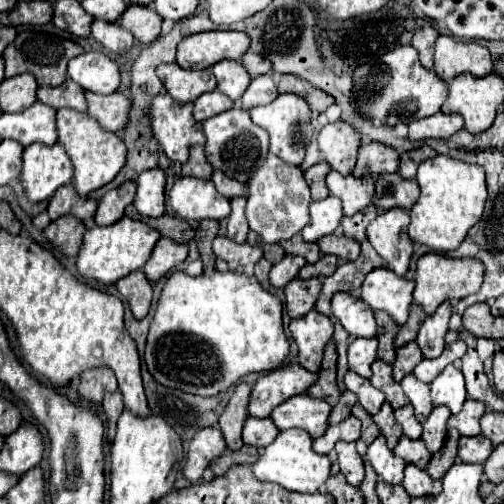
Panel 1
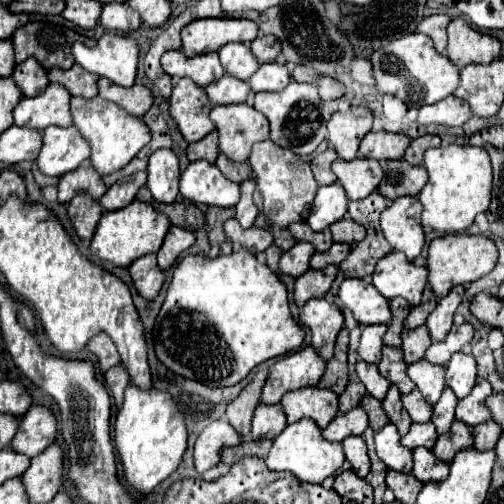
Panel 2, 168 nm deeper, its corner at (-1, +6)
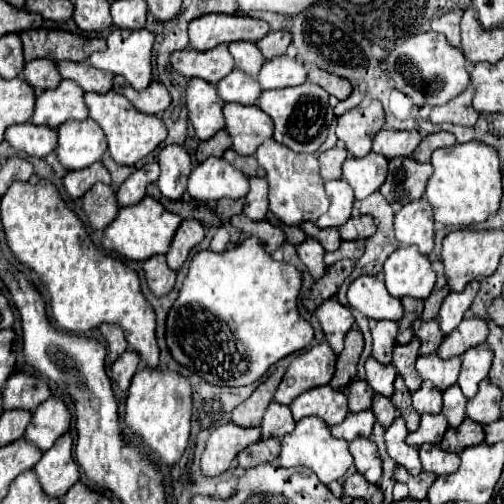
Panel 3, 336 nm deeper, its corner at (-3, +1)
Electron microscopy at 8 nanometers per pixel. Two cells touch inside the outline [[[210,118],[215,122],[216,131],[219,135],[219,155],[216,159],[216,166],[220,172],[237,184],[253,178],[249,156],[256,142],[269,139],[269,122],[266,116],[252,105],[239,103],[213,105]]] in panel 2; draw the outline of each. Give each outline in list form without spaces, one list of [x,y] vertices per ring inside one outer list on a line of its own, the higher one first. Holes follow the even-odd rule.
[[[246,103],[213,105],[210,118],[219,135],[219,153],[233,162],[249,161],[253,145],[269,139],[269,122]]]
[[[219,153],[216,159],[216,166],[218,166],[220,172],[224,173],[224,176],[227,176],[228,179],[232,179],[232,181],[237,184],[241,184],[244,180],[253,178],[249,161],[233,162],[229,160],[225,154]]]

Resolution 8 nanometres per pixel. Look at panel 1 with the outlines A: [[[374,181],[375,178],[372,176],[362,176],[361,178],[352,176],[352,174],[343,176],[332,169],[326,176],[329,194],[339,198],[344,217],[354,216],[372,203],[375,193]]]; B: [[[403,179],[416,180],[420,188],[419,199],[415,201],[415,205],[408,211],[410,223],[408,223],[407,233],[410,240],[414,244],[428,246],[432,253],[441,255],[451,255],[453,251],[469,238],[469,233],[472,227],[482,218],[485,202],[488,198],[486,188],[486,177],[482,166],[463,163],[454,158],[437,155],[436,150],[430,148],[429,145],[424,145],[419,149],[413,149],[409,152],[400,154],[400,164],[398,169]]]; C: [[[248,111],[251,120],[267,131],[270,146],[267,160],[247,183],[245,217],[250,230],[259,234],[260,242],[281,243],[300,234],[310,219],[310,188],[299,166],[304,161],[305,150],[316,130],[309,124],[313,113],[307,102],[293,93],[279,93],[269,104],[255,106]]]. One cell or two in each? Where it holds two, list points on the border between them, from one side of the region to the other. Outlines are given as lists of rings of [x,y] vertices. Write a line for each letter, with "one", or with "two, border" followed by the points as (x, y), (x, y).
A: one
B: two, border (436, 155), (425, 159), (417, 167), (414, 178)
C: two, border (269, 154), (273, 153), (284, 161), (298, 166)

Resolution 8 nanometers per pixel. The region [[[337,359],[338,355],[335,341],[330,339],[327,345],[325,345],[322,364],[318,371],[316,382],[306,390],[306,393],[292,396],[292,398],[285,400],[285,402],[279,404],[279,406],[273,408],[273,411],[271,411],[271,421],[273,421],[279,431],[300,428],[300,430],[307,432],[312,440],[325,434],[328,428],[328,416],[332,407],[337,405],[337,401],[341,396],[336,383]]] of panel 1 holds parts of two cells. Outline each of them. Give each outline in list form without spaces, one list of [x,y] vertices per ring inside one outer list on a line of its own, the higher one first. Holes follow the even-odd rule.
[[[333,339],[325,345],[322,364],[316,382],[306,390],[307,396],[324,400],[329,406],[335,407],[341,396],[336,383],[337,350]]]
[[[303,393],[273,408],[270,417],[279,431],[300,428],[315,440],[327,431],[331,409],[332,406],[324,400],[316,400]]]

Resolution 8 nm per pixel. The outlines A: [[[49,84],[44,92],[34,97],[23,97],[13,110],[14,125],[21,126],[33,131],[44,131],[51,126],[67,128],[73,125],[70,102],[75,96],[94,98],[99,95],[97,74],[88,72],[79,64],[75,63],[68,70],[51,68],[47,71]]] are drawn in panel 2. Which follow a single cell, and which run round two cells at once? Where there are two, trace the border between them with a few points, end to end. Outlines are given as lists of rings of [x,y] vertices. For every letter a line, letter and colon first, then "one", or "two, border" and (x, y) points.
A: two, border (49, 82), (61, 83), (73, 96)

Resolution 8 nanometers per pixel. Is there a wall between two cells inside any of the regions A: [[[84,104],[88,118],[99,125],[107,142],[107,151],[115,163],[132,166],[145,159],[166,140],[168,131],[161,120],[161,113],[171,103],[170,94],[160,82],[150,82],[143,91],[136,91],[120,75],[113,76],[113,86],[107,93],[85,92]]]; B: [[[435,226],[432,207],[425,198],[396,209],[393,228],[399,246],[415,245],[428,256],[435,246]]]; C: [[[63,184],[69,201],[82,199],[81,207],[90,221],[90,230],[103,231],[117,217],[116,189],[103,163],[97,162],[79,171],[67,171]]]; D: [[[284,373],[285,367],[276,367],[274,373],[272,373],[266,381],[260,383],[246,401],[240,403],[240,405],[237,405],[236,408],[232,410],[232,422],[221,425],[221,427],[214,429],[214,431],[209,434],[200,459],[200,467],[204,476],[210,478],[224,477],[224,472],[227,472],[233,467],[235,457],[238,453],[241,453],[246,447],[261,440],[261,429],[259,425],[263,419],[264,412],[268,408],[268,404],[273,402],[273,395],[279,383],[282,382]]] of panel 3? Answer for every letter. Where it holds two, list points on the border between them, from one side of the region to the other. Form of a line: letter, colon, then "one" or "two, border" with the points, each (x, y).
A: two, border (112, 90), (119, 92), (138, 110), (160, 116)
B: one
C: two, border (112, 186), (98, 181), (81, 198)
D: two, border (232, 422), (244, 427), (258, 426)

